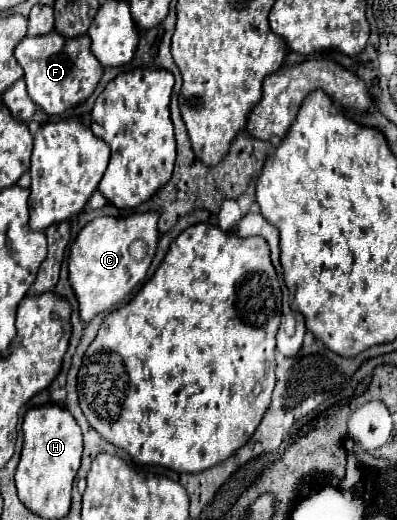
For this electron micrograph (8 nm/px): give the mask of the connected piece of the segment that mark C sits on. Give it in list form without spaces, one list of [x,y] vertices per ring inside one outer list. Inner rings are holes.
[[[148,211],[130,215],[126,219],[98,217],[90,221],[84,229],[80,229],[68,255],[68,279],[78,299],[78,313],[84,323],[92,321],[96,315],[104,311],[110,311],[144,281],[158,243],[156,223],[158,223],[156,211]],[[138,239],[142,239],[148,247],[146,257],[142,261],[130,259],[130,245]]]

